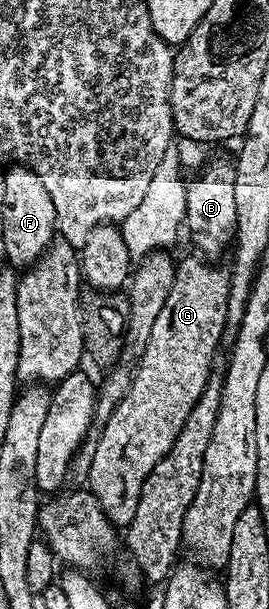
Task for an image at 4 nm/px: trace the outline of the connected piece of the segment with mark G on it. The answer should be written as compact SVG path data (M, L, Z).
M190 255L180 264L178 261L169 298L165 298L165 306L161 306L161 314L153 322L153 334L149 334L143 357L137 361L125 398L101 426L103 433L95 440L93 462L85 477L101 510L119 530L133 522L141 490L153 466L169 454L185 426L185 418L189 418L189 410L213 379L211 367L227 328L230 271L218 268L210 259Z

